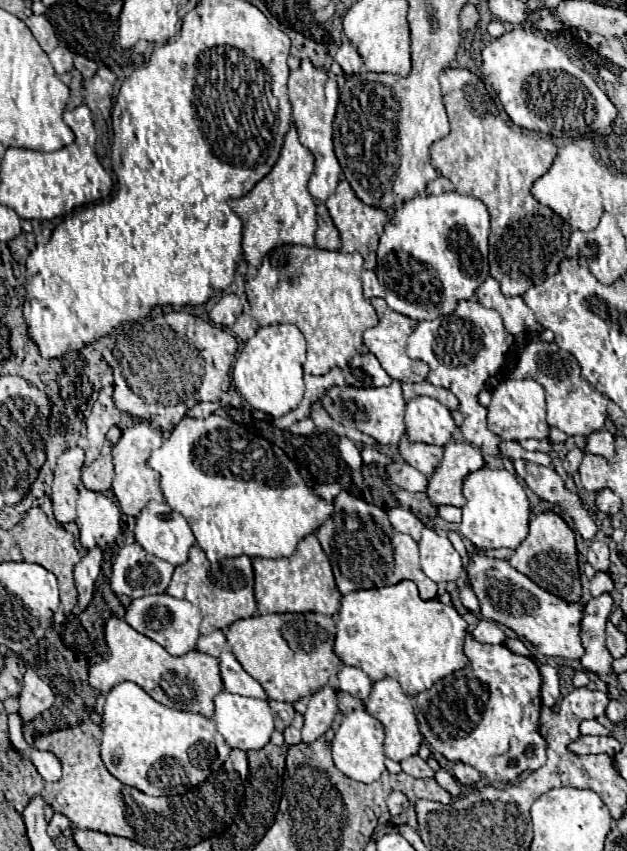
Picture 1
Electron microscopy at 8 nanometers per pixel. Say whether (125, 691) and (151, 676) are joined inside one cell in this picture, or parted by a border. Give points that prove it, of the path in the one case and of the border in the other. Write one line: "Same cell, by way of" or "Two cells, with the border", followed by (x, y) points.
Two cells, with the border (103, 703), (108, 692), (114, 686), (117, 686), (120, 682), (130, 681), (140, 686), (156, 702), (174, 709)

